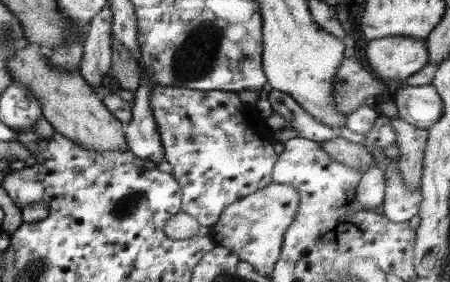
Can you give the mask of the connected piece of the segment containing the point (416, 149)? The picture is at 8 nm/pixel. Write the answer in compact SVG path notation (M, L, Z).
M401 117L390 118L392 129L397 135L397 147L401 155L399 158L399 170L404 183L410 189L419 189L425 147L427 147L428 130L420 129L409 124Z

